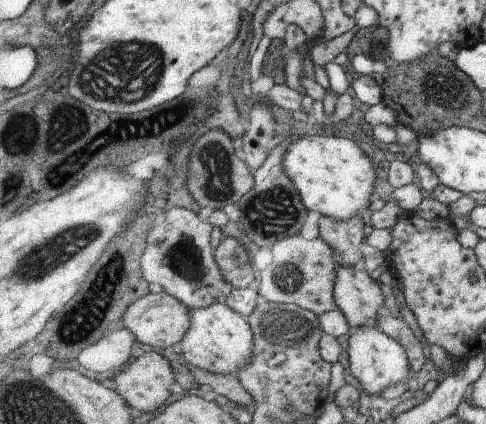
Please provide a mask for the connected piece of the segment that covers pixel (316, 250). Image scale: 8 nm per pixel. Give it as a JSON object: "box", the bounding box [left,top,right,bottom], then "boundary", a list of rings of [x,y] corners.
{"box":[258,234,339,315],"boundary":[[[299,234],[297,237],[285,238],[285,241],[273,247],[272,253],[272,263],[261,272],[264,282],[258,289],[268,302],[301,306],[318,315],[338,308],[336,285],[339,263],[335,248],[327,240],[321,236],[305,239]]]}

